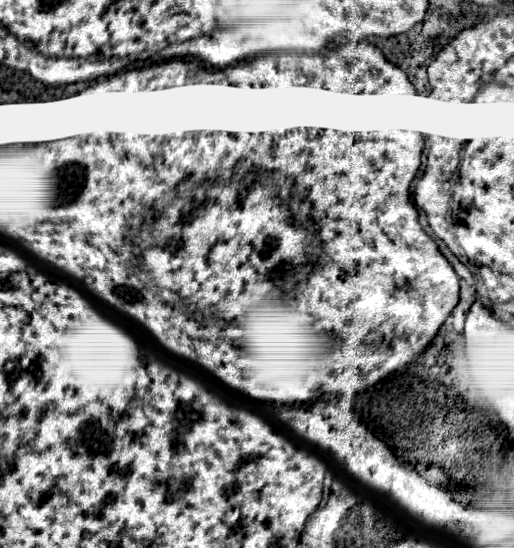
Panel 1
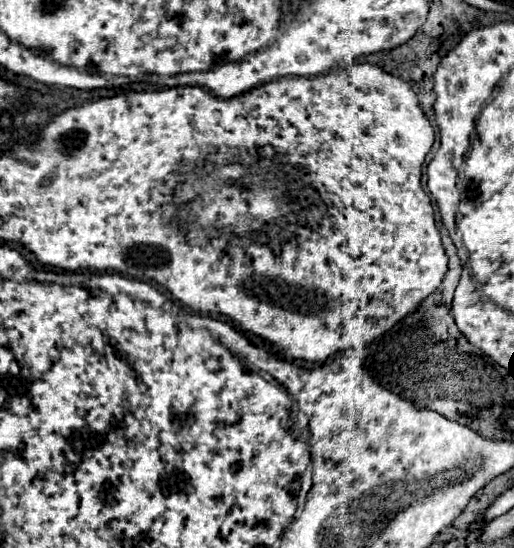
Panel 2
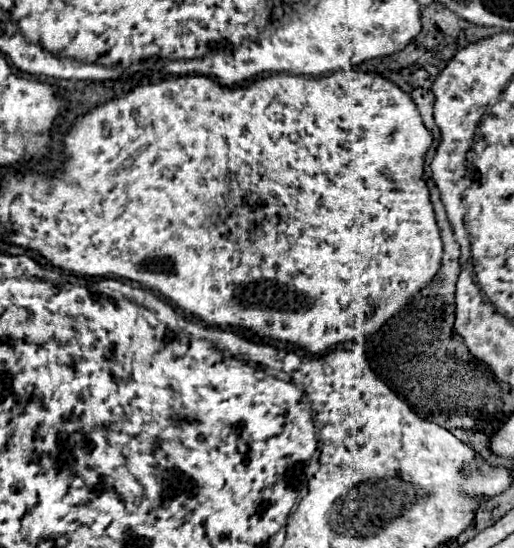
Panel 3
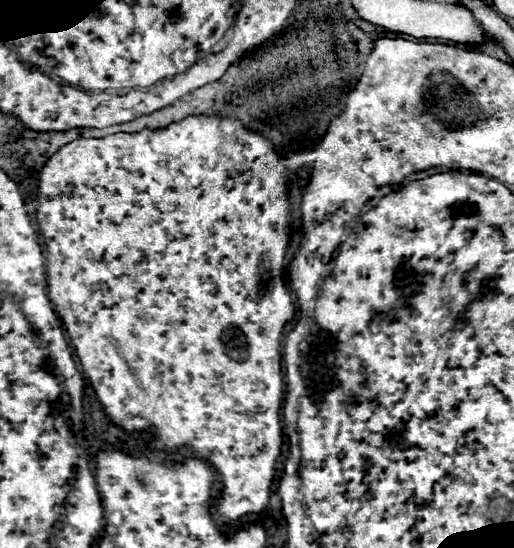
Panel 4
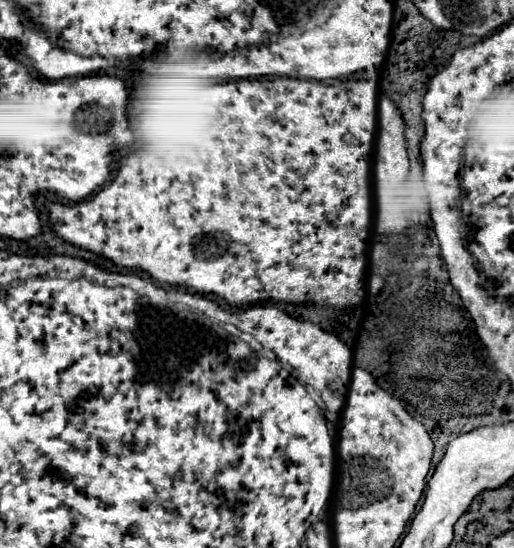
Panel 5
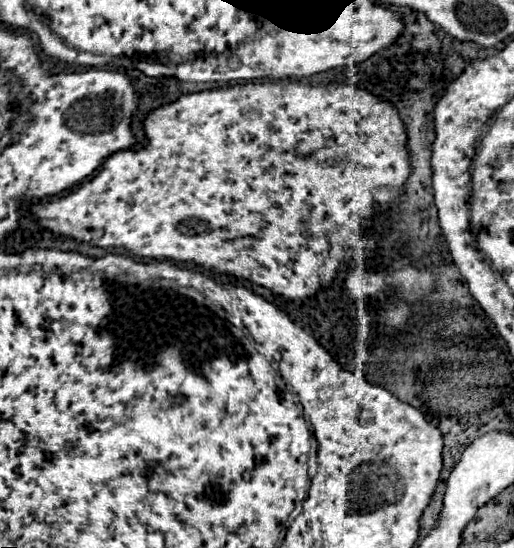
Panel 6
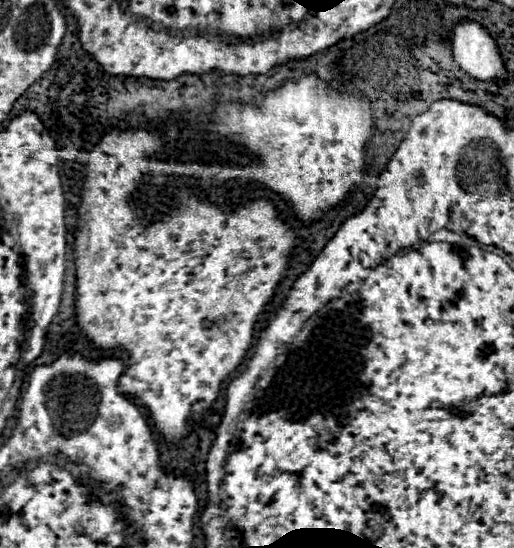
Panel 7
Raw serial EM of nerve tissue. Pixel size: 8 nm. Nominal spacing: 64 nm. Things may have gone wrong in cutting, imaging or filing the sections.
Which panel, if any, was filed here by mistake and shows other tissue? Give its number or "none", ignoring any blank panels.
none

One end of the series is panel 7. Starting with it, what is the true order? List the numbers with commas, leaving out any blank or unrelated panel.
7, 6, 5, 4, 3, 2, 1

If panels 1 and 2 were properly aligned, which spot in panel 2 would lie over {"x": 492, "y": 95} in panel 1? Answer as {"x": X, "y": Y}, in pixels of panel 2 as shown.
{"x": 498, "y": 103}

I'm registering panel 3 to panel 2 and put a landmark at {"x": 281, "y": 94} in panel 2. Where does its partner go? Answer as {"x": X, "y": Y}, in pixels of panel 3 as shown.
{"x": 278, "y": 93}

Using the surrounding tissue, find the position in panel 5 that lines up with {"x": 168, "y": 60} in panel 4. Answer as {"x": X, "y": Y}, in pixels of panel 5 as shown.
{"x": 476, "y": 229}

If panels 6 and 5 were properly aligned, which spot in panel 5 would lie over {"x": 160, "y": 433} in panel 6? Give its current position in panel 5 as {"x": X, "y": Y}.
{"x": 182, "y": 458}

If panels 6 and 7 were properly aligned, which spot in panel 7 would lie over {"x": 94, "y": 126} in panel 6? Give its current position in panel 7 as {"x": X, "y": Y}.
{"x": 84, "y": 409}

